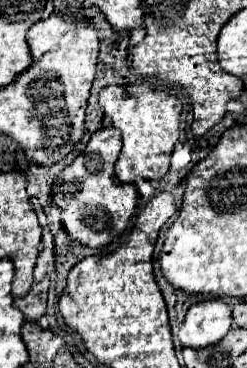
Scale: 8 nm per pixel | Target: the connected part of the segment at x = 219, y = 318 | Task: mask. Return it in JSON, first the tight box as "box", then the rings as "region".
{"box":[179,299,231,349],"region":[[[223,299],[199,301],[189,307],[179,329],[179,339],[193,349],[215,345],[231,329],[231,321],[231,307]]]}

